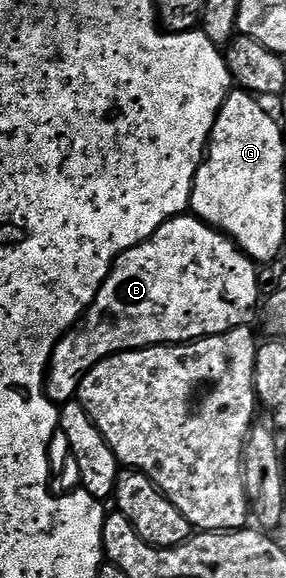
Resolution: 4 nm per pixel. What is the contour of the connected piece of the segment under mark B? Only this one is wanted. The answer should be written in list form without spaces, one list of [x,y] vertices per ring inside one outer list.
[[[182,214],[163,222],[151,238],[136,244],[119,256],[103,282],[95,302],[80,321],[73,325],[55,346],[45,392],[60,406],[76,397],[81,380],[96,364],[116,352],[132,352],[135,348],[156,348],[158,344],[189,344],[204,336],[223,334],[232,328],[248,325],[253,307],[262,299],[258,265],[246,256],[228,236],[205,224],[192,214]]]

